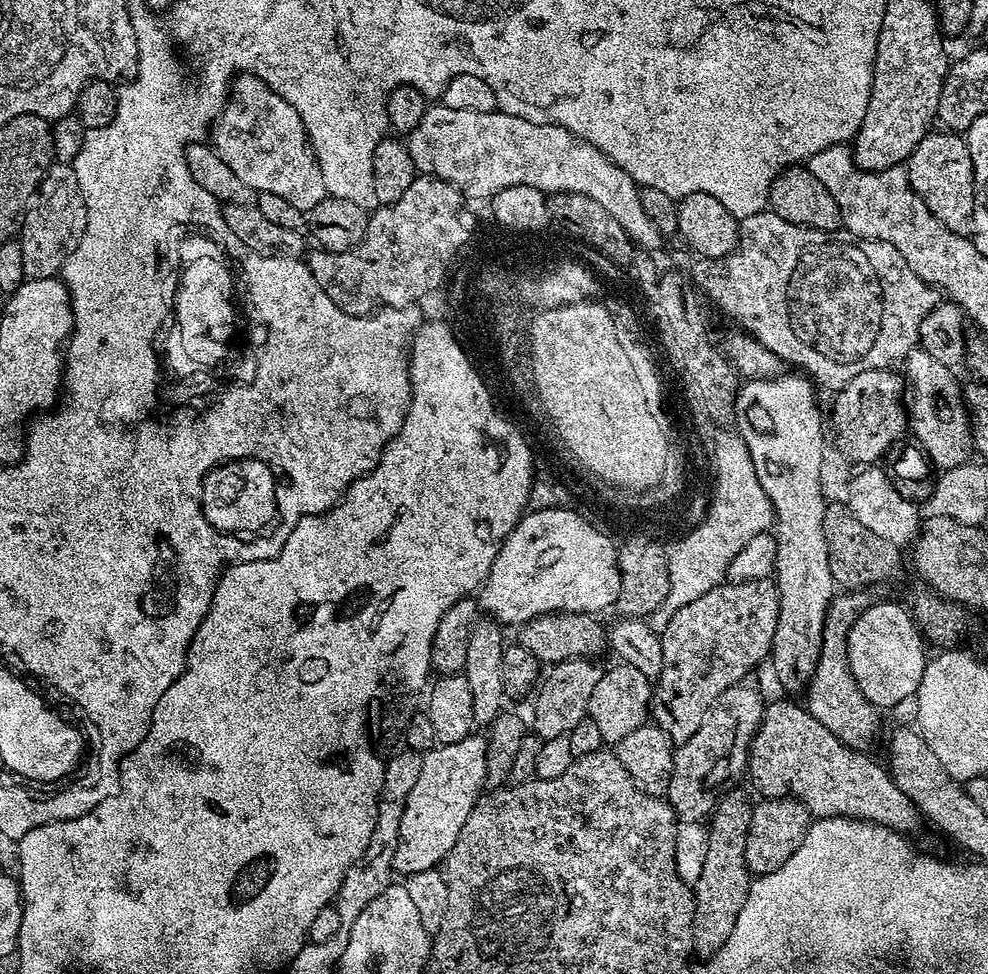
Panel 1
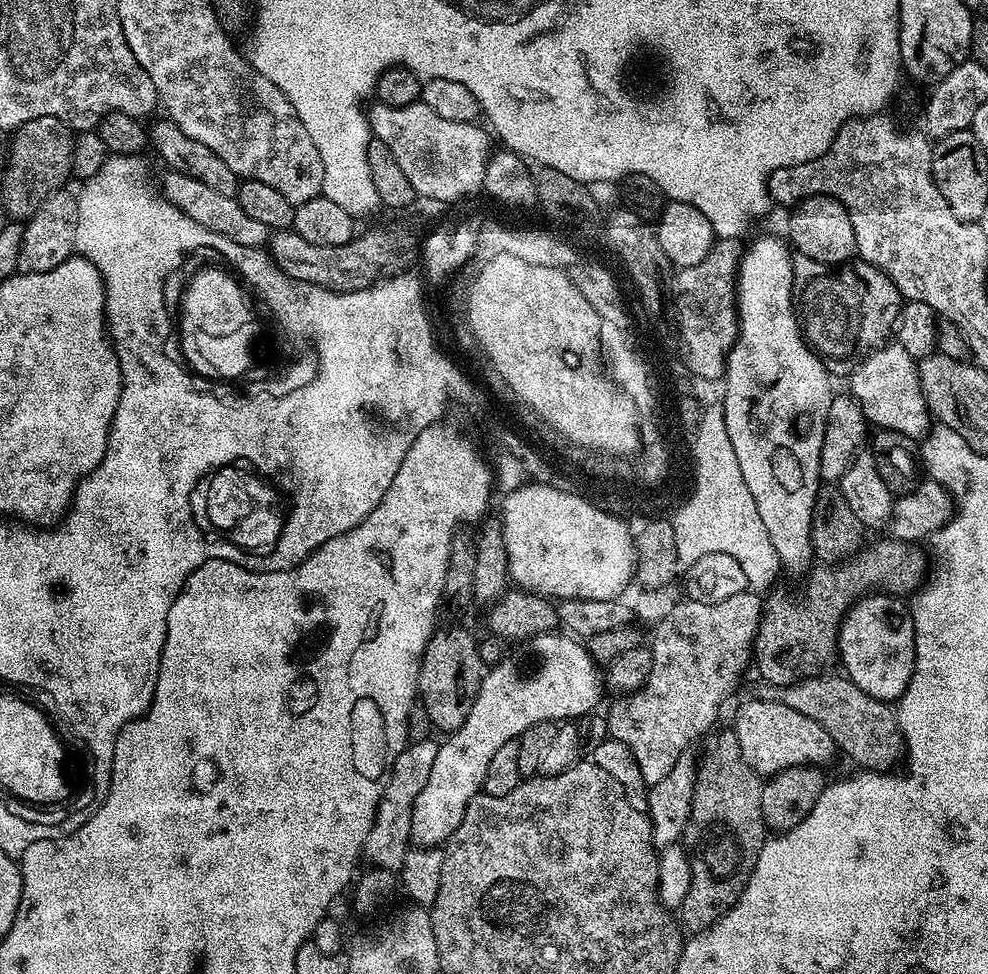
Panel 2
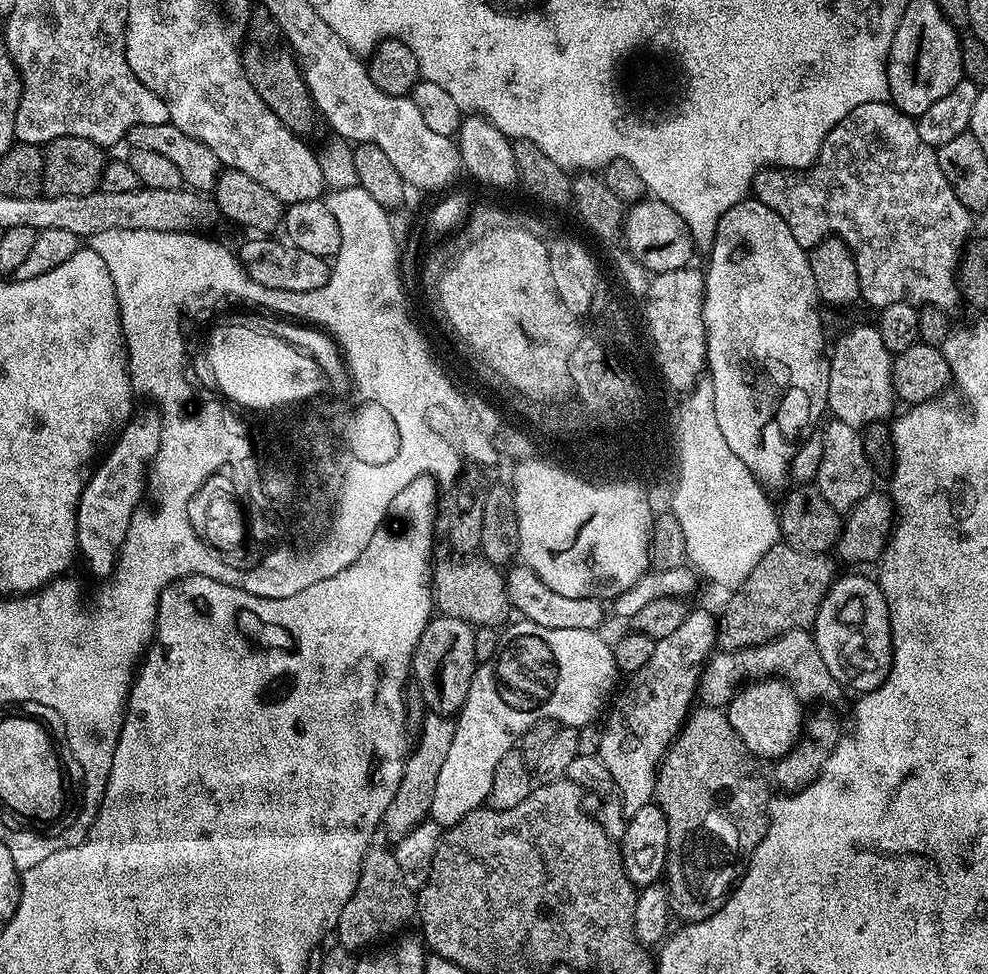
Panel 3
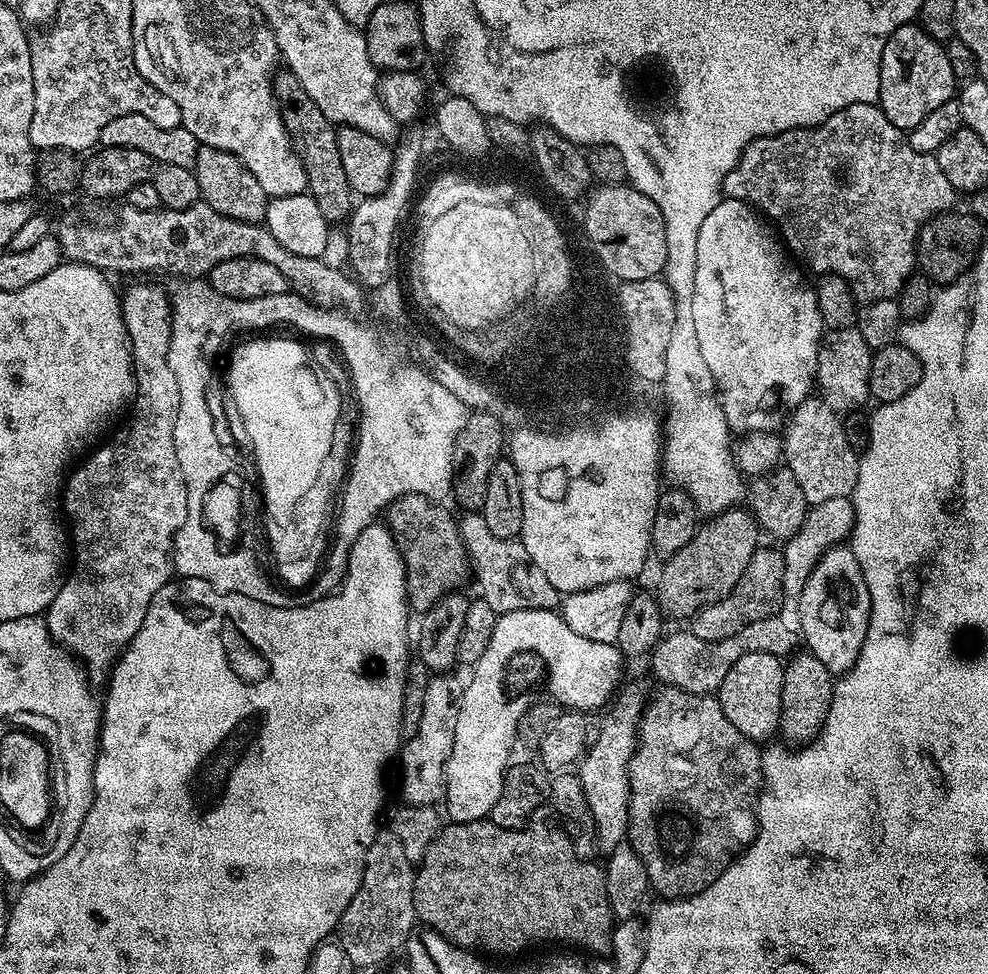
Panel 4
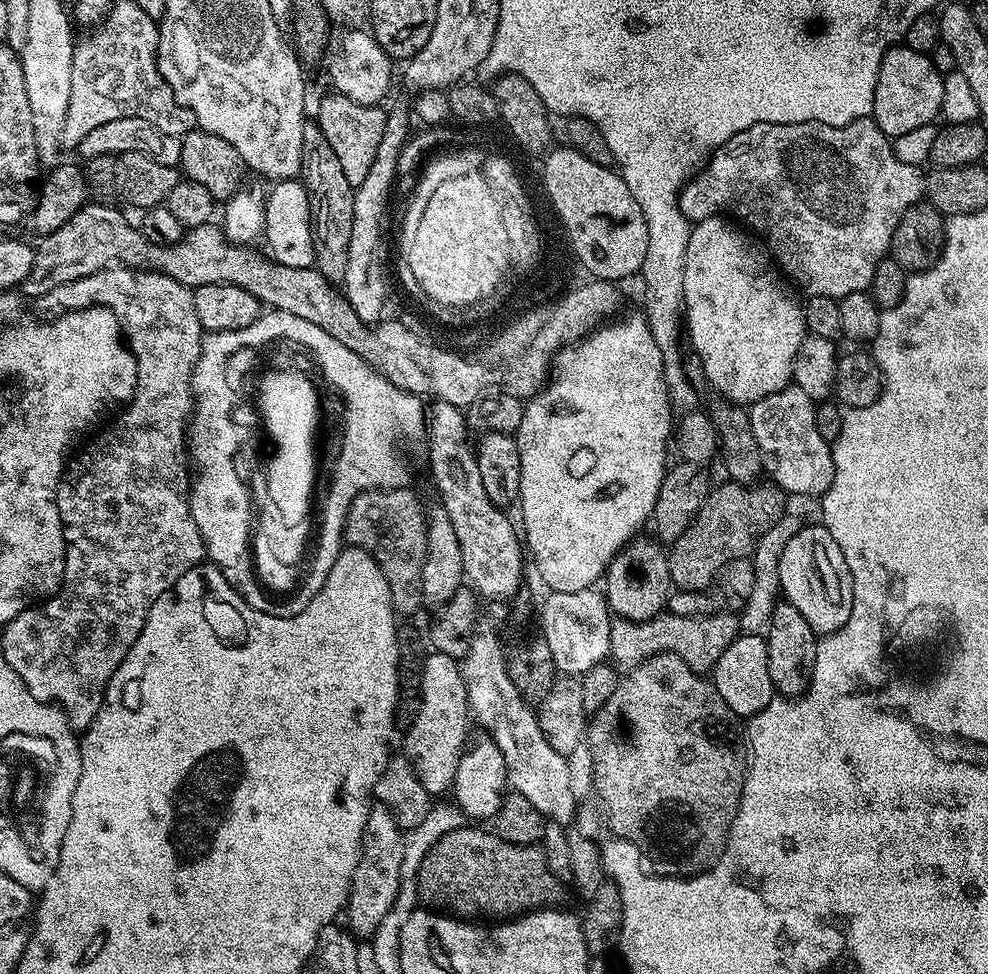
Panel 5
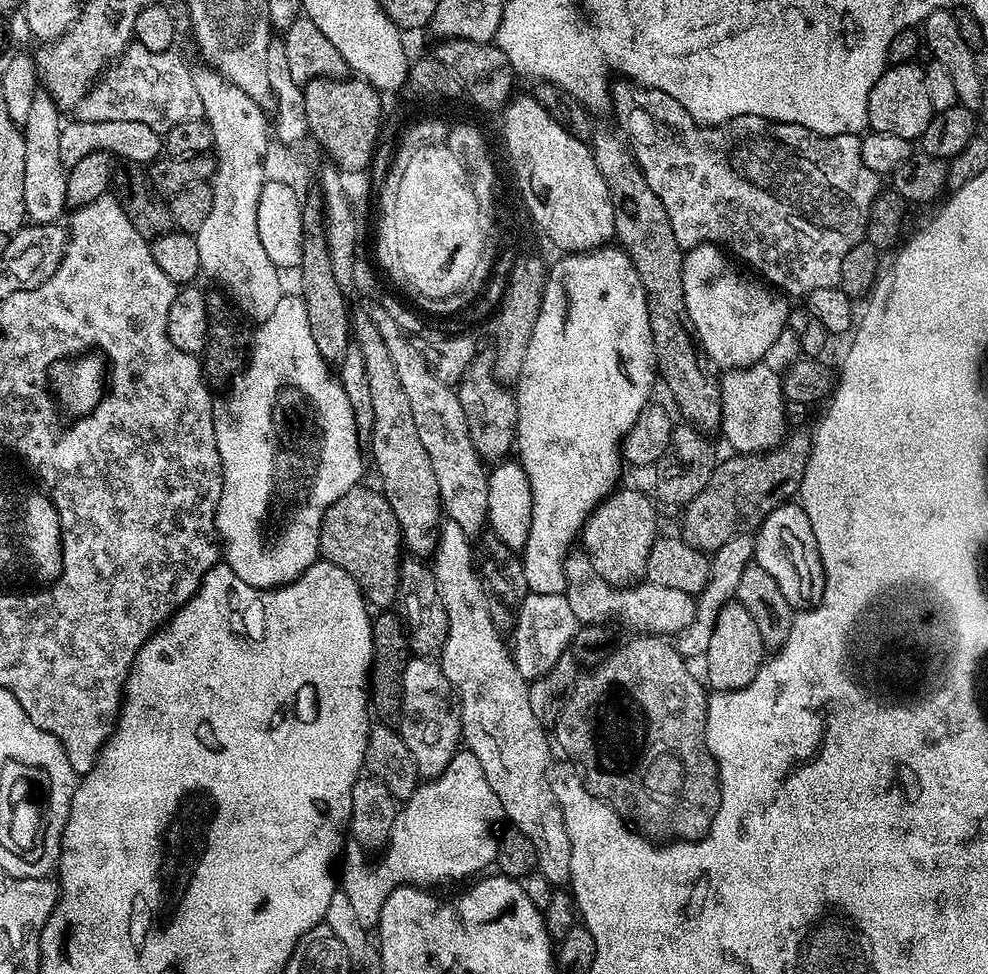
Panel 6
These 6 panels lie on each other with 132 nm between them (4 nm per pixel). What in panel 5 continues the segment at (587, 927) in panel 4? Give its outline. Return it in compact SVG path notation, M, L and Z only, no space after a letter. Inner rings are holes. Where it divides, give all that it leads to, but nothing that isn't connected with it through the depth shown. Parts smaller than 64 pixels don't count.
M480 828L454 829L422 858L415 881L416 895L425 909L468 922L480 918L476 916L493 916L496 922L504 922L561 903L565 885L548 869L543 847L511 844Z

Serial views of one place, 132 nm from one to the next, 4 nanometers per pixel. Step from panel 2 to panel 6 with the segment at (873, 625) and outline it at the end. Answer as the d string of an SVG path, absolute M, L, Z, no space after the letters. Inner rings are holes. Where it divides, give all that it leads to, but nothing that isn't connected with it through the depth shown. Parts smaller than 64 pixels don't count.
M799 503L779 504L761 522L754 536L754 560L766 574L770 574L770 578L774 578L774 582L778 582L778 590L786 594L786 602L790 602L794 610L807 610L820 603L824 595L824 567L814 530L810 530L810 518L806 518Z

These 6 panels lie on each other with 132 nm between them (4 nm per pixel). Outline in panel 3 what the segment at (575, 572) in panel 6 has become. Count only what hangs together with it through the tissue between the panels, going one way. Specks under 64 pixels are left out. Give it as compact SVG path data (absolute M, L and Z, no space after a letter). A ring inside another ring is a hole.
M798 628L752 647L713 651L700 670L699 703L709 708L723 709L732 701L733 692L765 674L785 680L801 702L832 702L828 700L838 699L842 692L842 685L832 677L830 670L826 670L822 654L818 654L815 635L808 628Z

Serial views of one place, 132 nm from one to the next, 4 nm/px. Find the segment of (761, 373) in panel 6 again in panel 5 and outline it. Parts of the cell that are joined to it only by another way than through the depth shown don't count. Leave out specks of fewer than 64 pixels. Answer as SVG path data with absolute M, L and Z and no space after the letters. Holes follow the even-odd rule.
M789 386L757 400L748 412L748 421L767 479L791 495L793 492L796 496L819 498L827 492L832 481L832 446L827 439L824 441L816 425L816 408L817 405L802 389Z

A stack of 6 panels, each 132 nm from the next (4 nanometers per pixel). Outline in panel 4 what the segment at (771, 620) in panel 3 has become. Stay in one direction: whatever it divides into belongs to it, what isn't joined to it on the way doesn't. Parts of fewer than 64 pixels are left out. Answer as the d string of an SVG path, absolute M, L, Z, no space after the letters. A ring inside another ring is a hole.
M762 546L751 556L747 563L746 570L734 590L724 599L704 607L696 613L690 622L690 630L703 641L724 641L733 637L738 630L742 630L752 621L762 621L765 618L775 615L779 611L780 600L784 598L783 578L784 555L777 549Z

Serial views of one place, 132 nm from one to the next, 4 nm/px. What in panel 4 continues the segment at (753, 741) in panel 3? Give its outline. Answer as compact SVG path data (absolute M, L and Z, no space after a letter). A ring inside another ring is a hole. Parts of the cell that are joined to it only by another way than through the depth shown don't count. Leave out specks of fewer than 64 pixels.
M751 652L742 654L738 662L730 666L730 674L722 682L718 699L726 718L746 734L746 738L764 742L767 736L776 736L782 710L782 682L785 661L774 654Z

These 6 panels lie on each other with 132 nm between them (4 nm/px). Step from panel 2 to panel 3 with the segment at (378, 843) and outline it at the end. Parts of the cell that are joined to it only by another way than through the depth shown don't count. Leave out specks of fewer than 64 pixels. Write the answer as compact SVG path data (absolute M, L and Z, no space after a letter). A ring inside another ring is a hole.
M425 715L420 735L404 762L398 794L394 794L394 802L386 806L382 828L385 833L388 831L389 841L406 838L410 830L417 828L423 820L429 819L431 812L428 811L431 810L432 803L438 800L438 770L442 770L442 762L446 762L446 754L454 742L455 729L456 722L452 716Z

